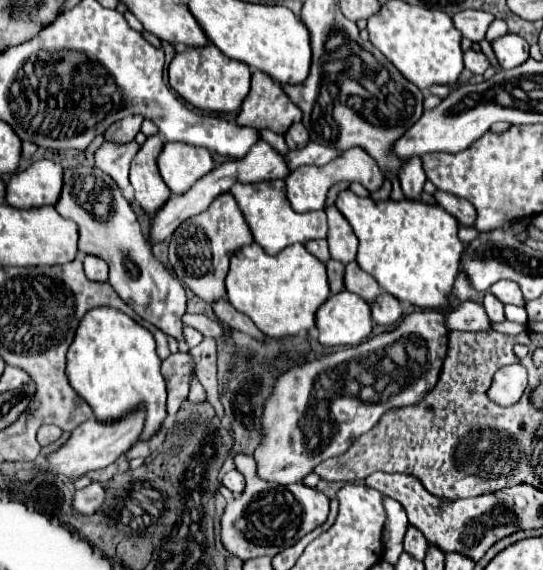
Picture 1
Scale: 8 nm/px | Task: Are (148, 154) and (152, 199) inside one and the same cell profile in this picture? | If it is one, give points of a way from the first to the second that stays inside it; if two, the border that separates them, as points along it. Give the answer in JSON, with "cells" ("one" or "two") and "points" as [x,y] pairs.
{"cells":"one","points":[[150,177]]}

